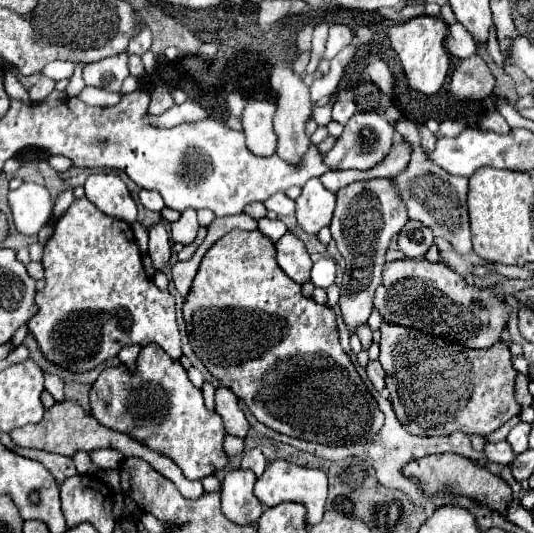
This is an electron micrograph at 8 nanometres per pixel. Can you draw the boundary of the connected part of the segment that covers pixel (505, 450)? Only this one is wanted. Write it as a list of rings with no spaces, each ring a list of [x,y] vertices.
[[[500,441],[500,443],[488,443],[486,449],[484,449],[486,457],[494,463],[500,463],[500,465],[510,465],[514,459],[516,459],[516,453],[512,451],[510,443],[508,441]]]

